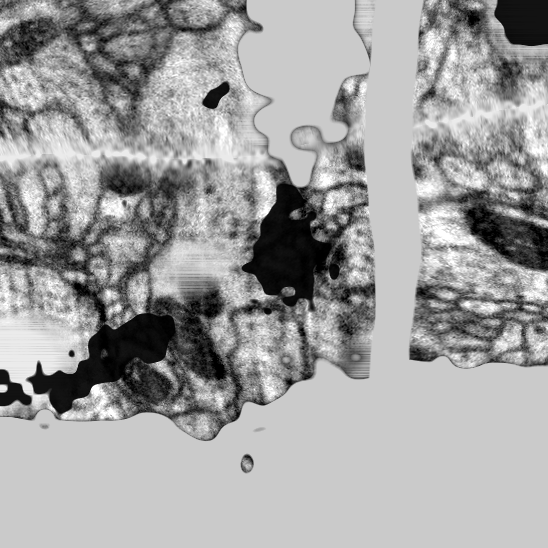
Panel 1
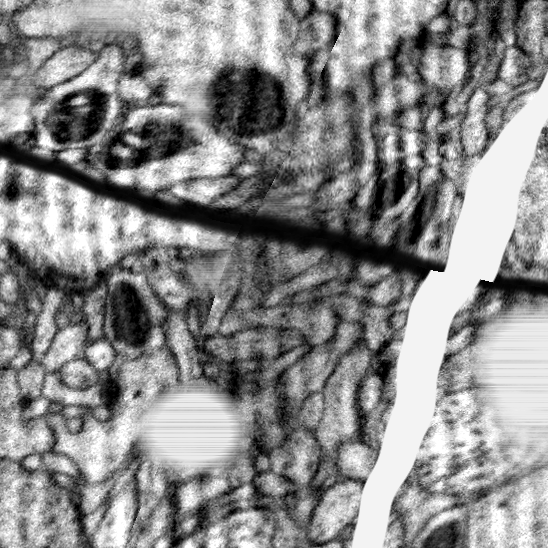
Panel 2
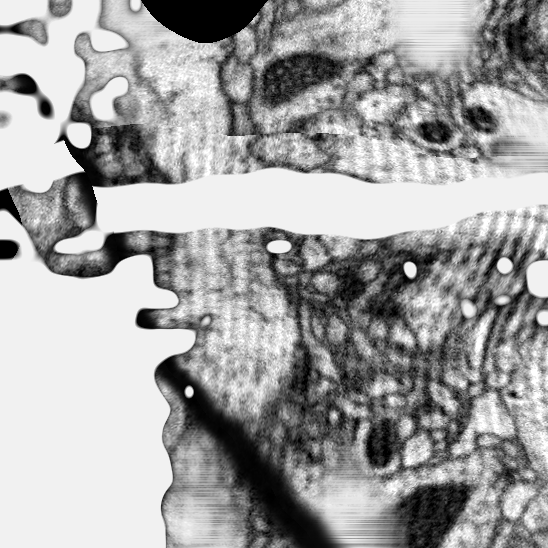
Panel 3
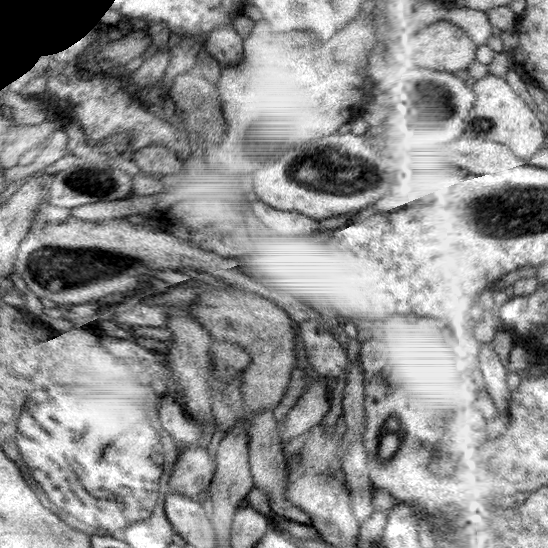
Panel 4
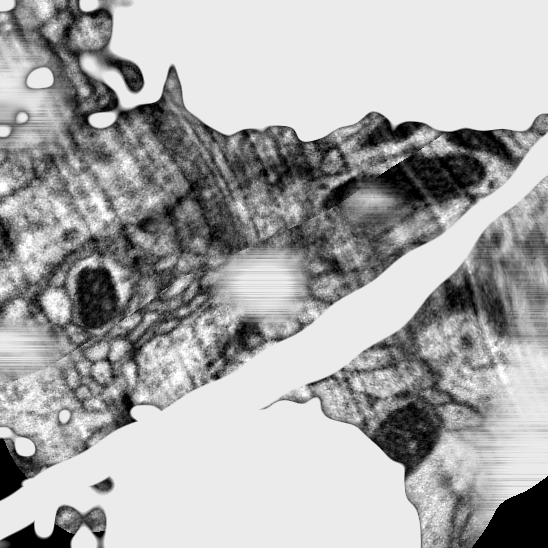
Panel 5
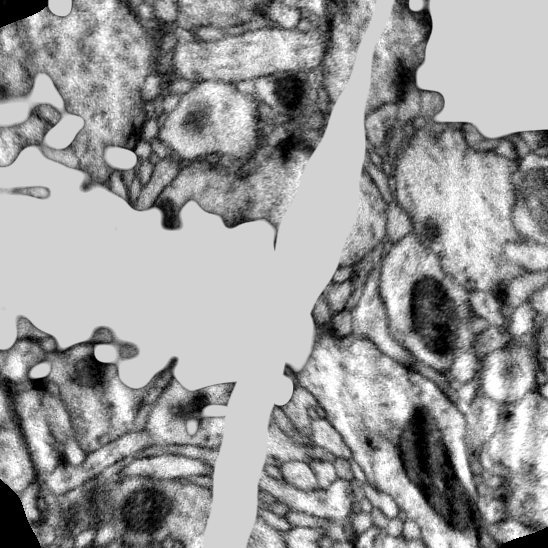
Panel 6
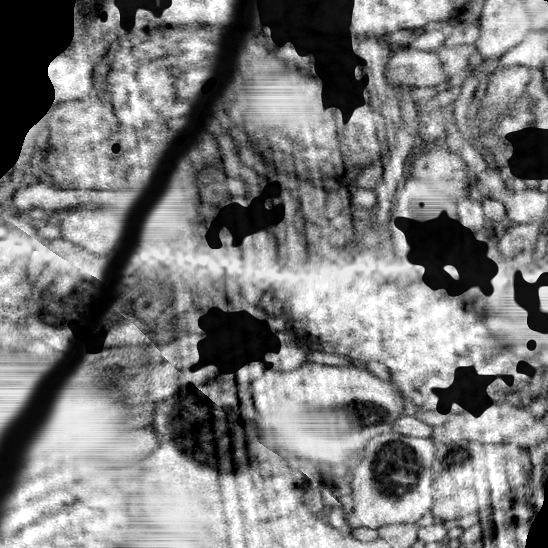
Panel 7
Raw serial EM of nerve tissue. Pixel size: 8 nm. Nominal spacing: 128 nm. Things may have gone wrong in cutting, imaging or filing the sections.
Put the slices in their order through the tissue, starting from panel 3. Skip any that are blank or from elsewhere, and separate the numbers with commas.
3, 5, 7, 2, 4, 6, 1

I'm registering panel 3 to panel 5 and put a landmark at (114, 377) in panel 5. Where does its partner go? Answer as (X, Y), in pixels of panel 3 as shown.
(468, 358)

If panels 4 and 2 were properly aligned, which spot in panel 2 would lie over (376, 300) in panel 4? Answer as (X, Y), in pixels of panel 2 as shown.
(170, 226)

